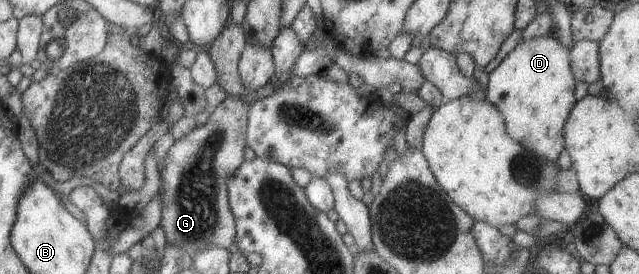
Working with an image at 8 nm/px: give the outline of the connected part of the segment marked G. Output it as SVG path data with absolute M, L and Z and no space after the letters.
M227 94L224 101L211 108L203 125L196 125L181 139L172 141L164 153L158 189L158 225L167 244L185 250L191 257L209 246L228 248L234 241L236 229L228 204L226 181L244 160L248 107L237 96Z

